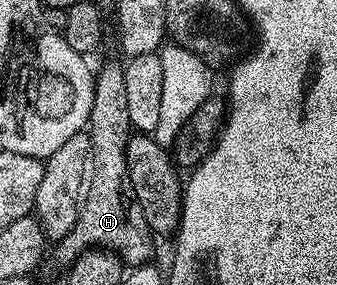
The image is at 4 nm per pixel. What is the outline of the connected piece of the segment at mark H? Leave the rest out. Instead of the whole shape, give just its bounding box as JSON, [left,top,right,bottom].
[54,63,153,269]

